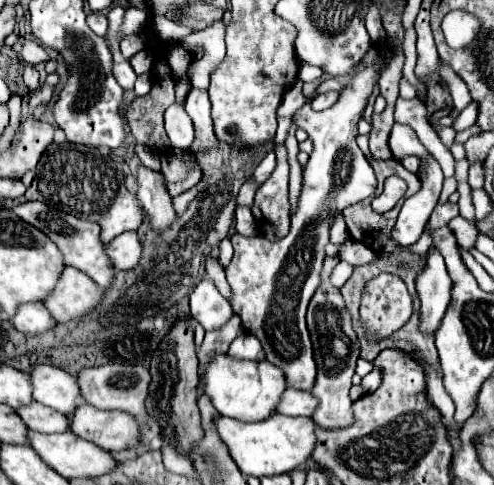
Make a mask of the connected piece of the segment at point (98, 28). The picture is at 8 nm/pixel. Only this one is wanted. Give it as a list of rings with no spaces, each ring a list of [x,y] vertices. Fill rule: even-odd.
[[[91,13],[87,17],[87,25],[97,33],[97,35],[105,35],[107,33],[107,17],[103,13]]]

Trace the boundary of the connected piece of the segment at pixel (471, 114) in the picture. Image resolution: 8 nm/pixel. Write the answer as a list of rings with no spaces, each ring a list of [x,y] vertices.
[[[471,101],[467,107],[469,109],[463,109],[452,125],[456,132],[471,127],[475,123],[475,119],[477,119],[477,103]]]

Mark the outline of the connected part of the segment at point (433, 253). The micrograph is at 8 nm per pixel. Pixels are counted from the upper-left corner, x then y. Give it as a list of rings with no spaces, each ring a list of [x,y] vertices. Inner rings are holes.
[[[435,247],[429,251],[425,269],[415,279],[415,287],[421,301],[419,329],[425,335],[435,335],[451,301],[451,279],[445,261]]]

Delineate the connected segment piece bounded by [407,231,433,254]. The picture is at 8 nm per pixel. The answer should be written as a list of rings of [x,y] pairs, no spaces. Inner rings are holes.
[[[425,231],[425,233],[422,233],[419,240],[415,244],[409,246],[407,249],[414,253],[425,254],[428,252],[432,244],[432,237],[429,237],[429,233]]]

